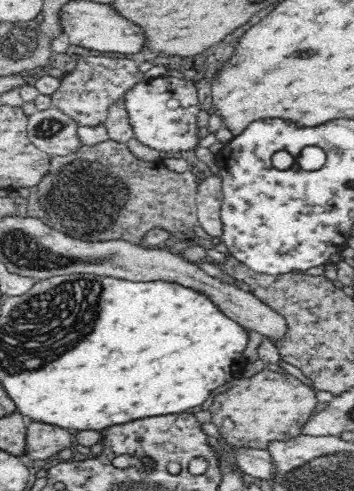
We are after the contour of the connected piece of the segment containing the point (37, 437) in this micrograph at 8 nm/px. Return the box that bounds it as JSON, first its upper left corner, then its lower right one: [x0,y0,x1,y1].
[25,421,74,466]

